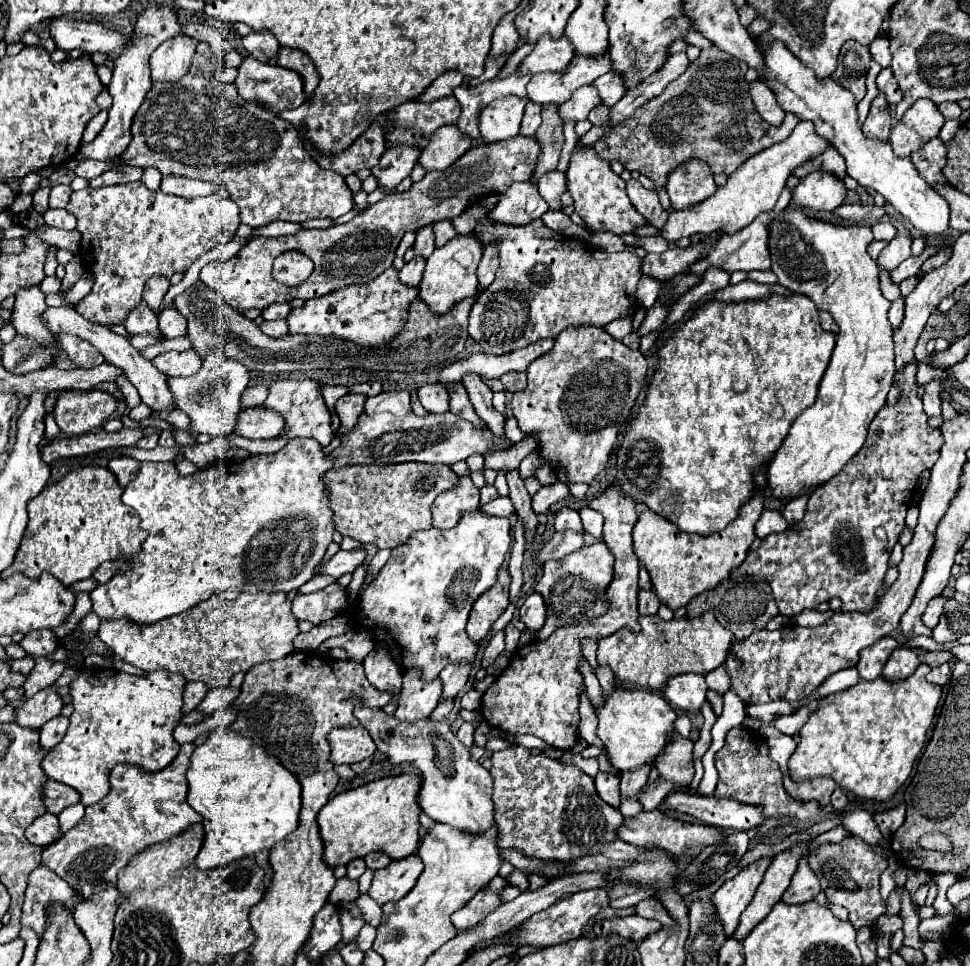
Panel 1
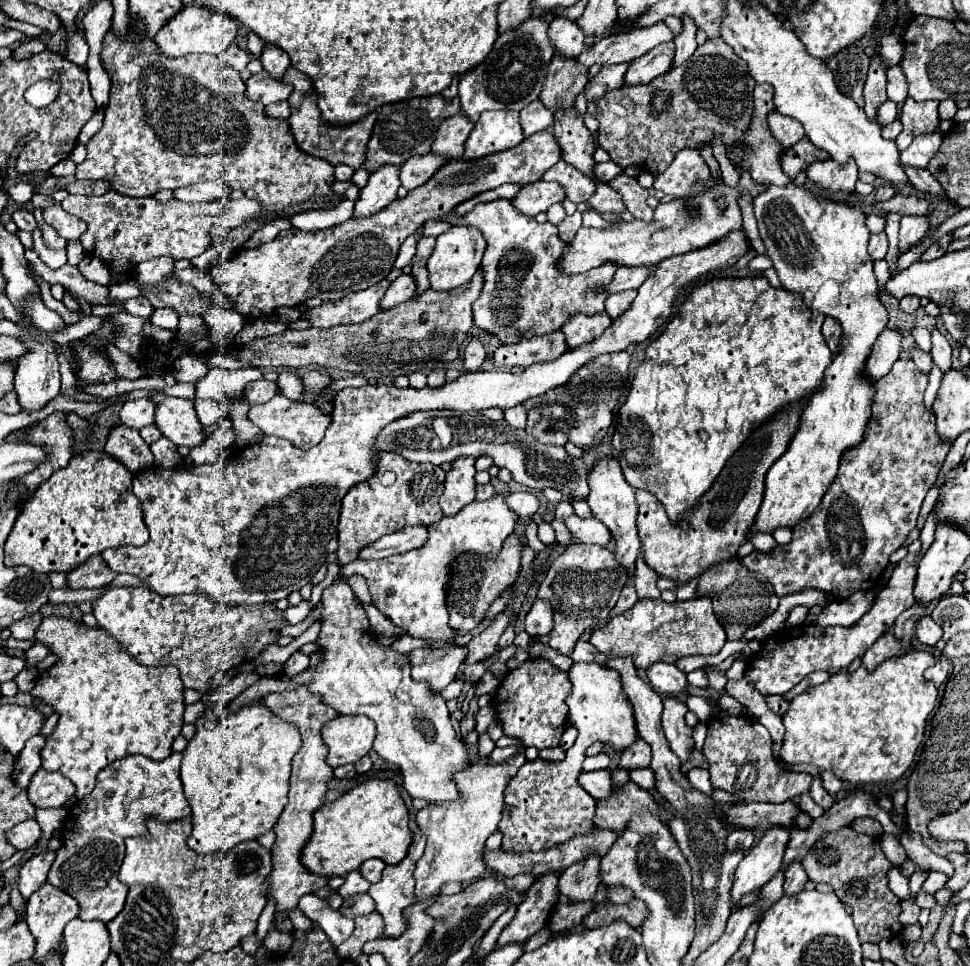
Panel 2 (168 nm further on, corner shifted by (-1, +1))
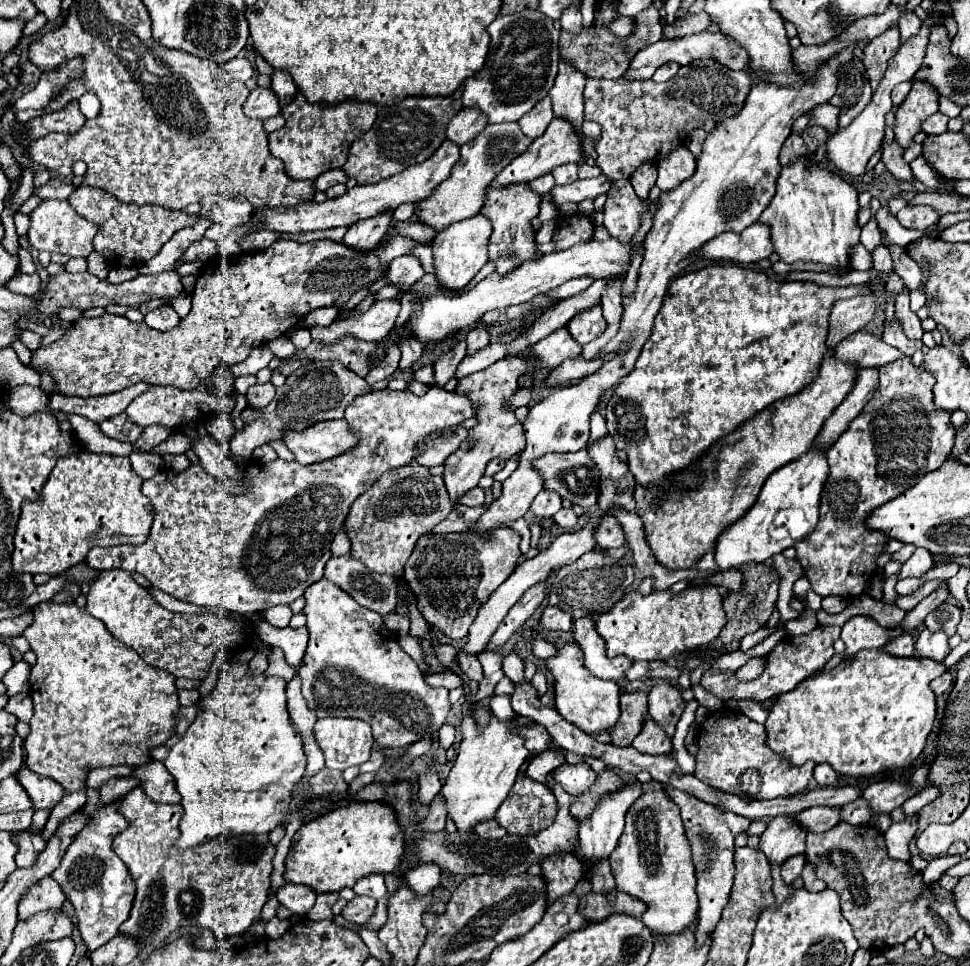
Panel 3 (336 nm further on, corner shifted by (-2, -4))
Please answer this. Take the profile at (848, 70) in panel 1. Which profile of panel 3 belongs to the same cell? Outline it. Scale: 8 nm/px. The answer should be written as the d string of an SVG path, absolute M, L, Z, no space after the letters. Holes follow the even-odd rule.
M853 58L839 70L839 84L835 96L829 100L831 104L841 108L841 128L847 128L853 118L871 102L873 90L869 86L865 64L861 58Z

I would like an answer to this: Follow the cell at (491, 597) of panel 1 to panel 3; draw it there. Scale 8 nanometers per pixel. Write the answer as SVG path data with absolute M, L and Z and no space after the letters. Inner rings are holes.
M513 528L497 530L489 542L479 542L479 538L473 538L469 532L437 538L421 536L409 562L405 564L403 576L405 582L409 582L425 620L449 638L465 638L481 604L487 602L487 598L515 570L521 556L519 542L521 534Z

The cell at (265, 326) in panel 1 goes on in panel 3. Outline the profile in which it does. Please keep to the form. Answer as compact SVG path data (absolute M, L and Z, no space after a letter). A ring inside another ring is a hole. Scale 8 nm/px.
M401 296L377 300L361 318L357 320L335 320L331 326L315 326L311 328L313 340L321 342L337 342L345 334L353 334L361 340L381 340L395 326L395 320L401 310Z

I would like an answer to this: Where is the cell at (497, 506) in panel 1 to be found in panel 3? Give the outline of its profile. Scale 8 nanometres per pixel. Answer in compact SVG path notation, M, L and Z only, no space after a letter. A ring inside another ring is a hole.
M547 490L539 492L529 510L539 518L553 516L555 512L561 510L561 498L559 498L559 494L553 494L553 492L547 492Z

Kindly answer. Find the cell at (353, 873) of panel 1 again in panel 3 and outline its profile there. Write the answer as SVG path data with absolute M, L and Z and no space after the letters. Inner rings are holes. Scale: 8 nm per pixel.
M355 896L353 900L349 900L341 912L341 916L349 922L357 922L357 924L363 924L375 910L375 904L377 900L373 898L367 898L367 896Z

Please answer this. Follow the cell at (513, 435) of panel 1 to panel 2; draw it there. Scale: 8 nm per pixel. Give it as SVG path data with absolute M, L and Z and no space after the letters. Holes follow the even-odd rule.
M516 405L514 409L508 409L508 411L504 413L504 419L506 419L510 425L514 425L514 427L524 429L524 427L526 427L526 409L524 409L524 405Z

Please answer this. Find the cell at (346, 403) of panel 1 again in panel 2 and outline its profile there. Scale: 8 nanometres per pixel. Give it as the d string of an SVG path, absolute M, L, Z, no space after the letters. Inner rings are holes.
M732 231L716 243L710 243L704 249L688 251L684 255L668 257L658 263L656 271L648 275L644 285L640 285L636 299L632 305L612 321L610 329L606 329L600 337L590 341L588 345L580 345L576 349L566 351L556 361L544 361L526 367L520 375L510 371L476 371L476 373L462 373L456 381L442 385L440 389L424 387L424 389L398 389L396 385L366 385L360 389L342 389L336 393L334 399L334 413L332 425L328 427L324 439L312 449L296 449L288 445L286 439L278 437L264 437L262 443L252 447L244 447L214 465L190 465L178 469L162 469L162 467L148 467L134 475L134 495L142 501L143 518L149 530L150 537L146 545L122 545L116 549L106 549L102 553L104 561L116 573L132 573L146 581L148 589L156 591L158 595L180 595L180 593L206 593L210 598L216 598L222 605L258 605L258 603L272 603L278 599L286 599L292 591L300 591L314 573L318 571L320 561L326 561L330 553L338 547L338 517L340 505L344 495L350 487L366 481L374 475L376 469L376 455L374 449L376 437L380 431L400 419L408 417L408 413L416 411L434 411L434 409L452 409L452 411L484 411L490 407L510 409L524 403L530 397L538 397L548 389L560 387L568 383L568 379L586 365L588 361L604 355L604 353L620 353L626 351L632 343L646 341L664 321L668 321L672 313L672 303L680 289L690 287L698 277L712 269L732 267L746 251L750 249L750 241L744 233Z

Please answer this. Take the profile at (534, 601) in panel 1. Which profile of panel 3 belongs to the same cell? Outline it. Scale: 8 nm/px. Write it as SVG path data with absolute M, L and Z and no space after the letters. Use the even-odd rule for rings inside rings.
M547 606L539 624L543 630L559 630L559 632L569 632L573 628L573 620L569 618L569 614L565 614L557 606Z

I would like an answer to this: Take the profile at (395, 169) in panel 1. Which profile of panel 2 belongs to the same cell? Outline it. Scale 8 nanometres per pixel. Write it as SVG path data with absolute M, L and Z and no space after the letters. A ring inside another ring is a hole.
M384 165L376 173L372 173L368 185L360 189L352 217L368 217L372 213L378 213L380 209L386 209L396 199L396 191L400 187L398 175L400 167L396 165Z

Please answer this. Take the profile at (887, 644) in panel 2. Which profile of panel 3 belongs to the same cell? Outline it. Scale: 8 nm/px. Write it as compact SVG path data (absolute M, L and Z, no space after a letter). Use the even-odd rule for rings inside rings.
M901 634L893 640L889 640L883 646L885 652L889 652L891 656L913 656L913 636L911 634Z

